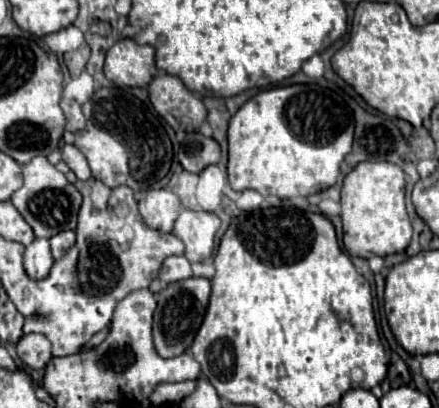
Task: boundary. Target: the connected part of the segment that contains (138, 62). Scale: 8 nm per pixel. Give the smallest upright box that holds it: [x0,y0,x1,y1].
[105,39,155,87]

